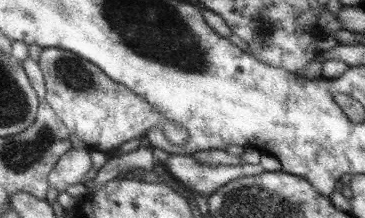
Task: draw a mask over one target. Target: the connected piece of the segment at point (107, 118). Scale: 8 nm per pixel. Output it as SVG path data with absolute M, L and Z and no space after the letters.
M43 48L40 60L41 70L47 87L45 100L56 115L63 121L71 134L78 136L88 147L107 154L116 150L126 141L144 138L152 127L161 127L172 145L186 145L189 133L180 124L167 120L155 107L152 107L141 95L130 91L125 85L108 77L95 63L65 49Z

